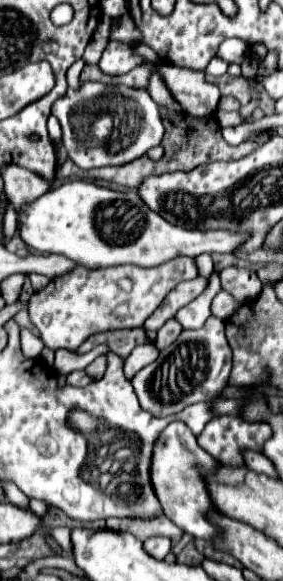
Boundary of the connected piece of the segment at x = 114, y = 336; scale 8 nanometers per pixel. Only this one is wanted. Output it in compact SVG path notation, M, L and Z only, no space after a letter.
M135 327L135 329L119 329L117 333L115 331L109 331L109 333L101 333L101 335L93 335L93 337L89 337L83 345L81 345L81 353L87 353L87 351L91 351L93 347L97 347L97 345L107 345L113 353L117 353L121 359L127 359L129 357L129 353L137 347L137 345L147 345L147 343L151 343L151 339L145 335L145 329L143 327Z

